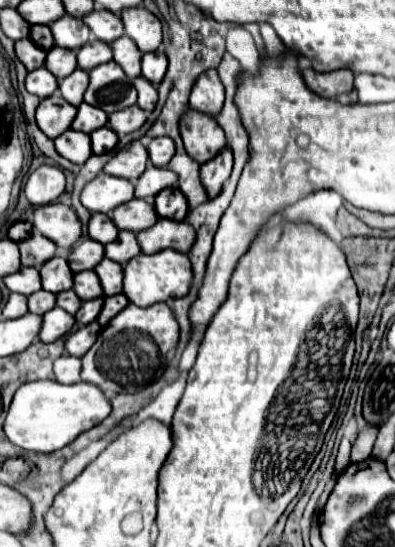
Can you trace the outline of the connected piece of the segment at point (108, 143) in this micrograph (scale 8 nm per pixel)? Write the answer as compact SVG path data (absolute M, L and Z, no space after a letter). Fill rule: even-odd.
M100 127L100 129L92 131L90 137L92 137L92 151L96 155L112 151L116 147L116 143L118 143L118 135L110 127Z

